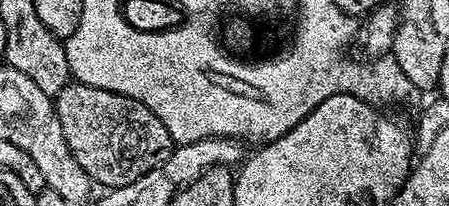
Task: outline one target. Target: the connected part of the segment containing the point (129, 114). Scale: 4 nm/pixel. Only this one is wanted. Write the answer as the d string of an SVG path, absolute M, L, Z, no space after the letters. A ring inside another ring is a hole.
M70 81L59 94L53 98L55 116L61 122L65 144L69 152L81 168L91 178L92 183L103 185L103 188L114 188L133 184L145 172L156 170L171 155L173 143L169 136L169 128L157 120L157 116L145 104L133 100L129 96L121 96L117 92L109 92L105 88L93 88L84 82Z

